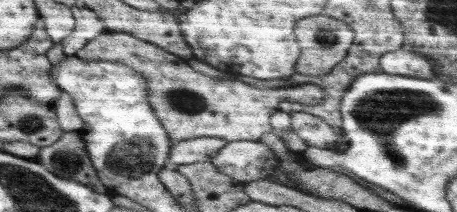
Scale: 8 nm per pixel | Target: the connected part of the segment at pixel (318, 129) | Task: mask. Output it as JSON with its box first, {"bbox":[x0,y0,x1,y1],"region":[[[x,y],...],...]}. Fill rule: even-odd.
{"bbox":[291,111,339,149],"region":[[[295,111],[291,114],[291,130],[303,141],[321,149],[335,149],[339,129],[310,113]]]}

